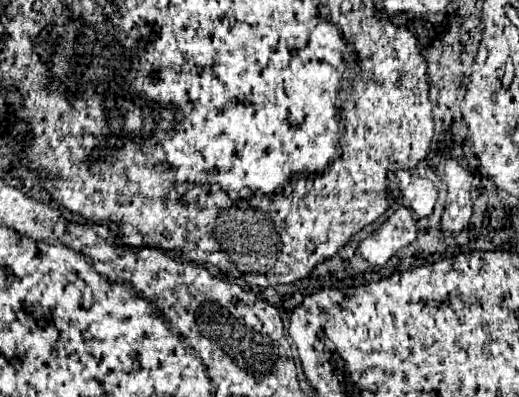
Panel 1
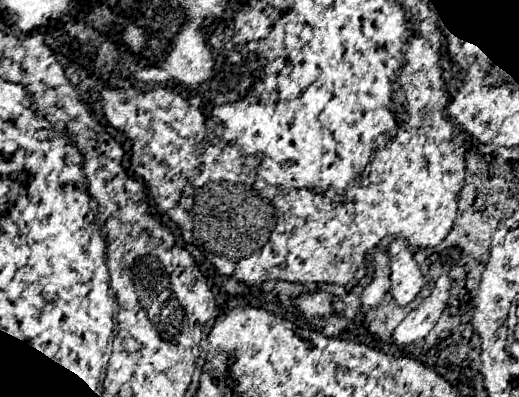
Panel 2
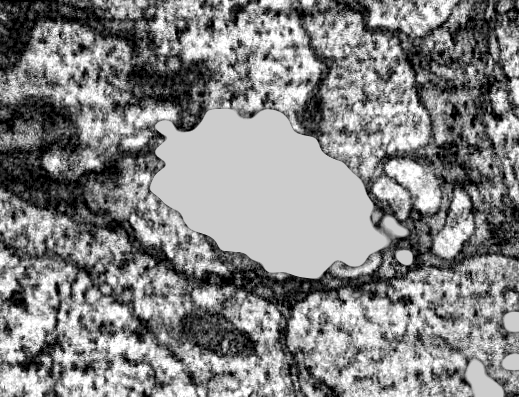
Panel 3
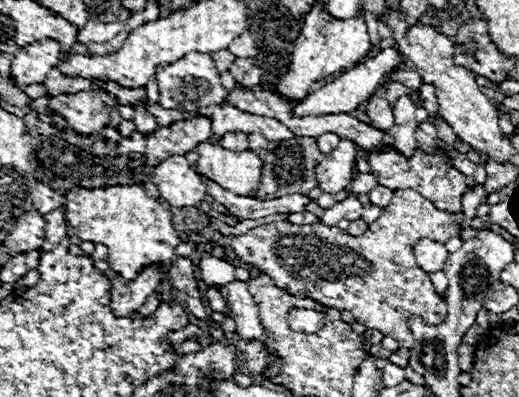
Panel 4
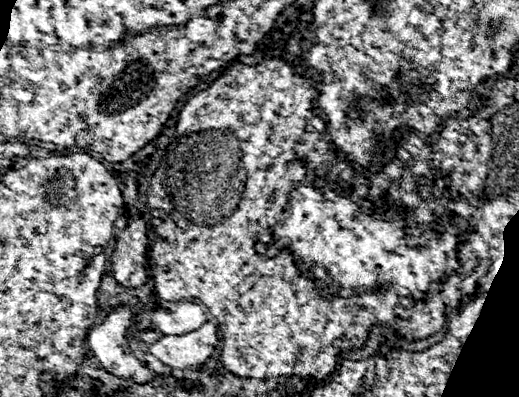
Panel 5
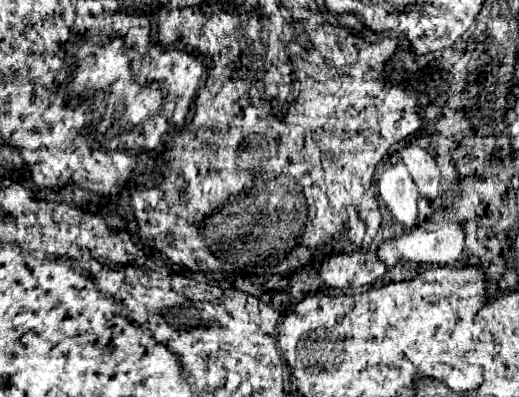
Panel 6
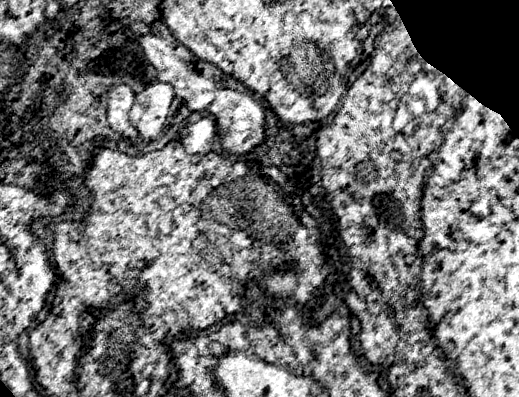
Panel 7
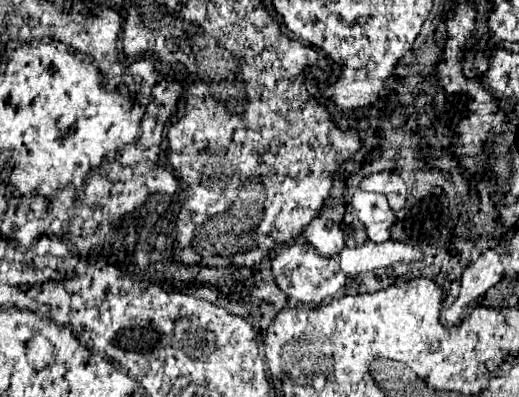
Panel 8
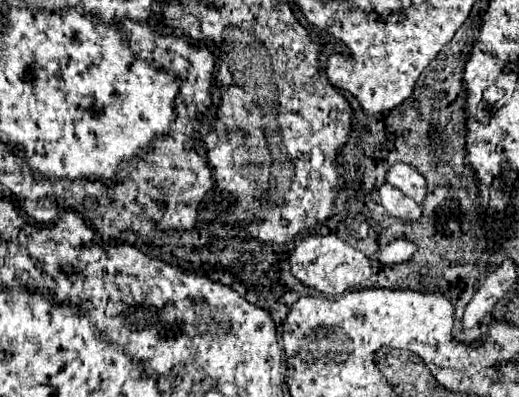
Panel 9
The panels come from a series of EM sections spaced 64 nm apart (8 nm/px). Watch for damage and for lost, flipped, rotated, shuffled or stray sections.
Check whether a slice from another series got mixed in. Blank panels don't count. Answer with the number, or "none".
4

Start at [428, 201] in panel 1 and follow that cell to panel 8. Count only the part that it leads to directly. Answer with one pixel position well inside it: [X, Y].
[390, 183]

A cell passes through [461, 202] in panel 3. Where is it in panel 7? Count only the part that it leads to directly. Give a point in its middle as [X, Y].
[197, 91]

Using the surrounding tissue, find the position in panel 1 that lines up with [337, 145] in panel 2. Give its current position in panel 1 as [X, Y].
[297, 109]

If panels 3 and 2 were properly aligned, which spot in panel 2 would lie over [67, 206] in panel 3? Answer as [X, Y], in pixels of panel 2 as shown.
[94, 100]

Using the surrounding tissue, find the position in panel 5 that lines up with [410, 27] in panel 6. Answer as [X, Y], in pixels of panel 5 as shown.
[334, 387]

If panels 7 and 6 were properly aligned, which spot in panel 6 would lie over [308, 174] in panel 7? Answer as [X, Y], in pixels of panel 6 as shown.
[253, 285]

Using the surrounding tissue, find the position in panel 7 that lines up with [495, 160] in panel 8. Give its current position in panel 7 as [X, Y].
[32, 36]

